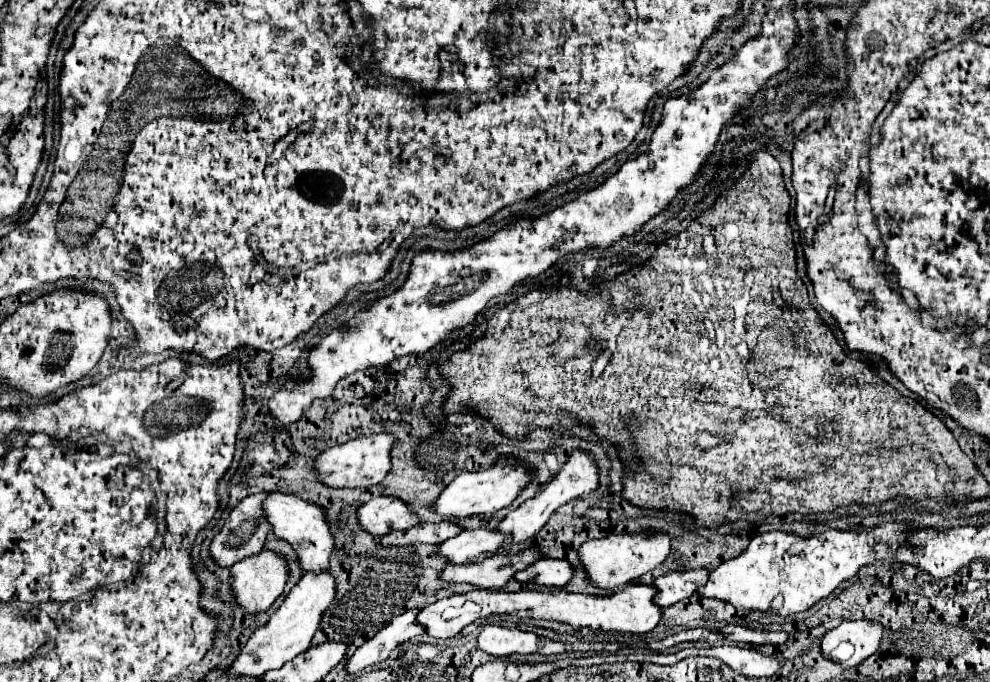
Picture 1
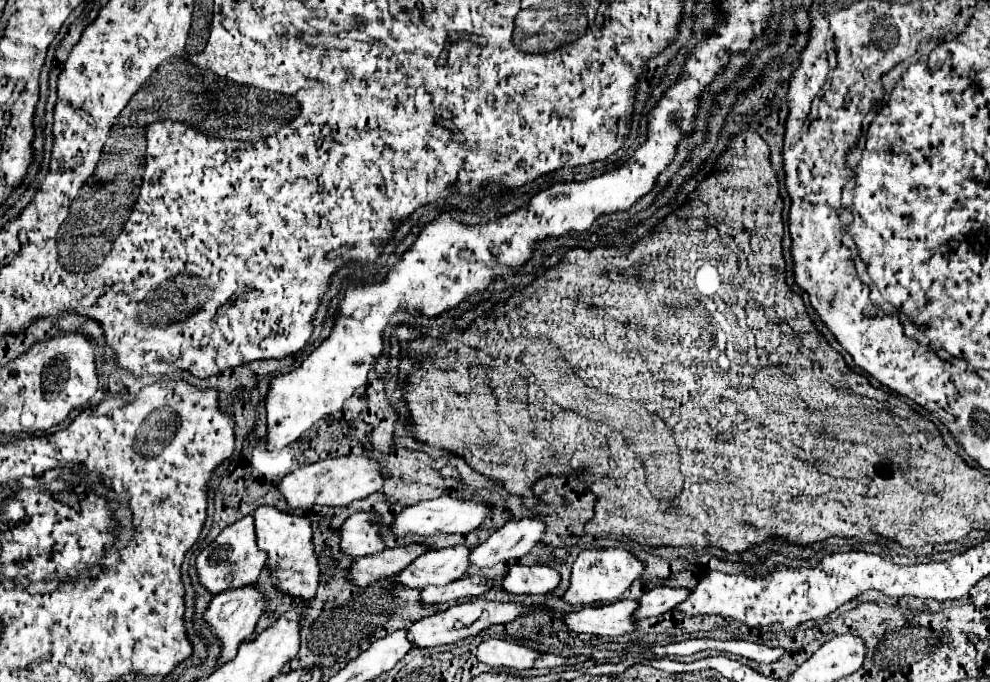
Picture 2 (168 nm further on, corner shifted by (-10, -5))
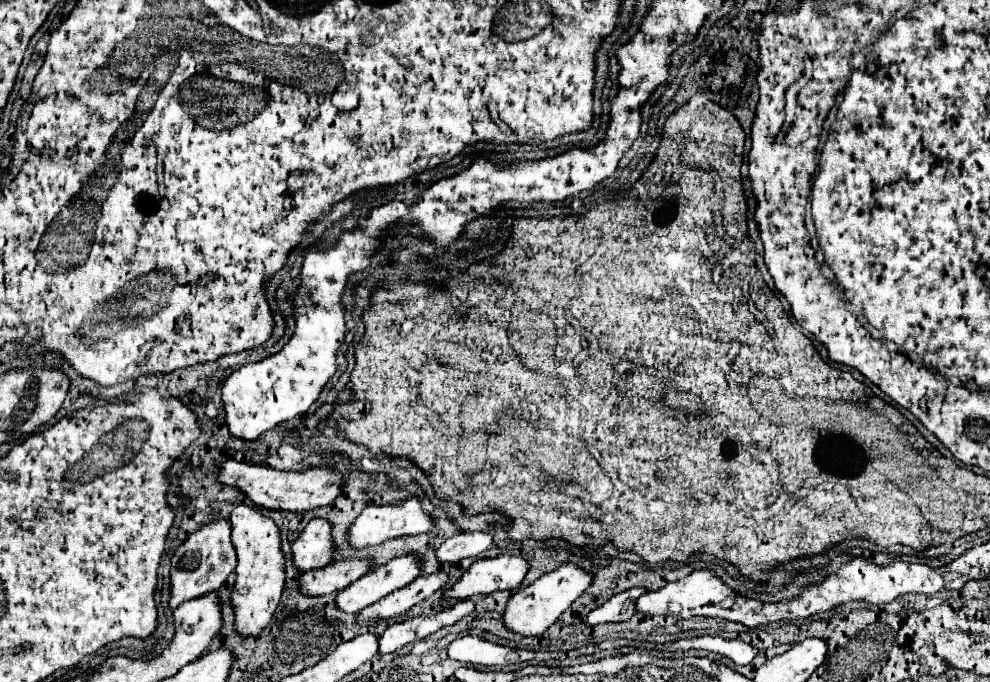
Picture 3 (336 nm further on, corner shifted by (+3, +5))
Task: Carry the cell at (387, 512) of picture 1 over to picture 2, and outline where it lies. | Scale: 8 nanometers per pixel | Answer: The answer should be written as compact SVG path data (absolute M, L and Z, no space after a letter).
M375 511L353 513L341 527L341 549L353 559L385 549L379 515Z

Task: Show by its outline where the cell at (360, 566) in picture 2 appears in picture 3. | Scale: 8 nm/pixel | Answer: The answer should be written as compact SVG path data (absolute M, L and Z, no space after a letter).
M348 559L348 561L336 561L322 569L306 571L298 577L300 593L308 597L328 595L338 589L346 589L350 583L366 575L370 563L364 559Z

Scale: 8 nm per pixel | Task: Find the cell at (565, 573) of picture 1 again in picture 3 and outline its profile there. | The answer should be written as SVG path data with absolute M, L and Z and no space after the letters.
M500 555L494 559L478 559L450 589L444 591L442 599L464 601L476 595L490 595L494 591L510 591L520 587L526 573L528 563L520 557Z

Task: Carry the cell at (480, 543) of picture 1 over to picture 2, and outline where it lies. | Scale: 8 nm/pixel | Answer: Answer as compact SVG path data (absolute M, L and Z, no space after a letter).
M465 545L431 549L415 559L409 567L405 567L395 581L403 587L423 589L427 585L447 585L455 579L461 579L469 565L471 549Z

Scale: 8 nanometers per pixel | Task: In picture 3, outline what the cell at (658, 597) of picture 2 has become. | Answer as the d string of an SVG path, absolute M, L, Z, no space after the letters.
M634 587L624 593L616 593L604 605L592 609L586 617L582 617L580 623L598 625L598 623L612 623L612 621L616 621L616 623L628 621L634 615L634 601L642 593L646 593L646 589L642 589L642 587Z

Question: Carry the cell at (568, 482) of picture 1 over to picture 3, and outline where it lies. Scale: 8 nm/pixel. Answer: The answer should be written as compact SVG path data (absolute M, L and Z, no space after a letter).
M494 527L488 531L468 531L468 533L458 533L450 539L446 539L438 549L436 549L436 559L440 563L458 563L460 559L466 557L476 557L488 547L492 547L492 537L494 537Z

